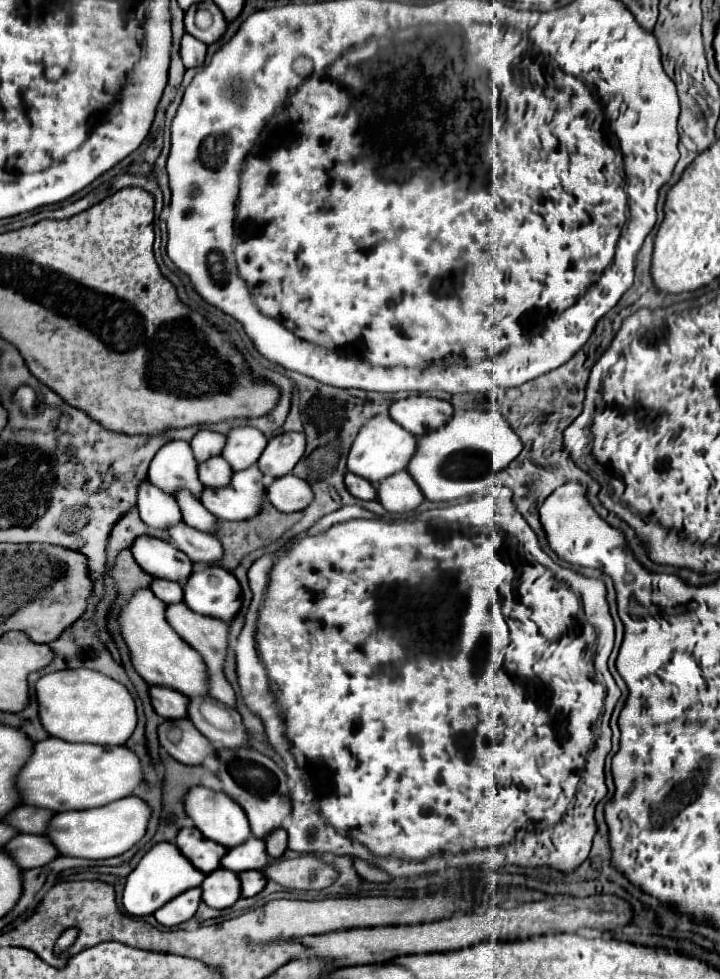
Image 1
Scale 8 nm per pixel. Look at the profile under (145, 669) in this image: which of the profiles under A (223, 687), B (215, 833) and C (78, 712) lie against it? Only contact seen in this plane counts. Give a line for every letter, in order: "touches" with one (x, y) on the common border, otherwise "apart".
A: touches (188, 645)
B: apart
C: apart

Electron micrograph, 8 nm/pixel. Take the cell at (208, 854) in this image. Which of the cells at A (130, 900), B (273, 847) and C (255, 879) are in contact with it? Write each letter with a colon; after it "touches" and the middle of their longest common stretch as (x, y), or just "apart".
A: touches (188, 860)
B: apart
C: apart

